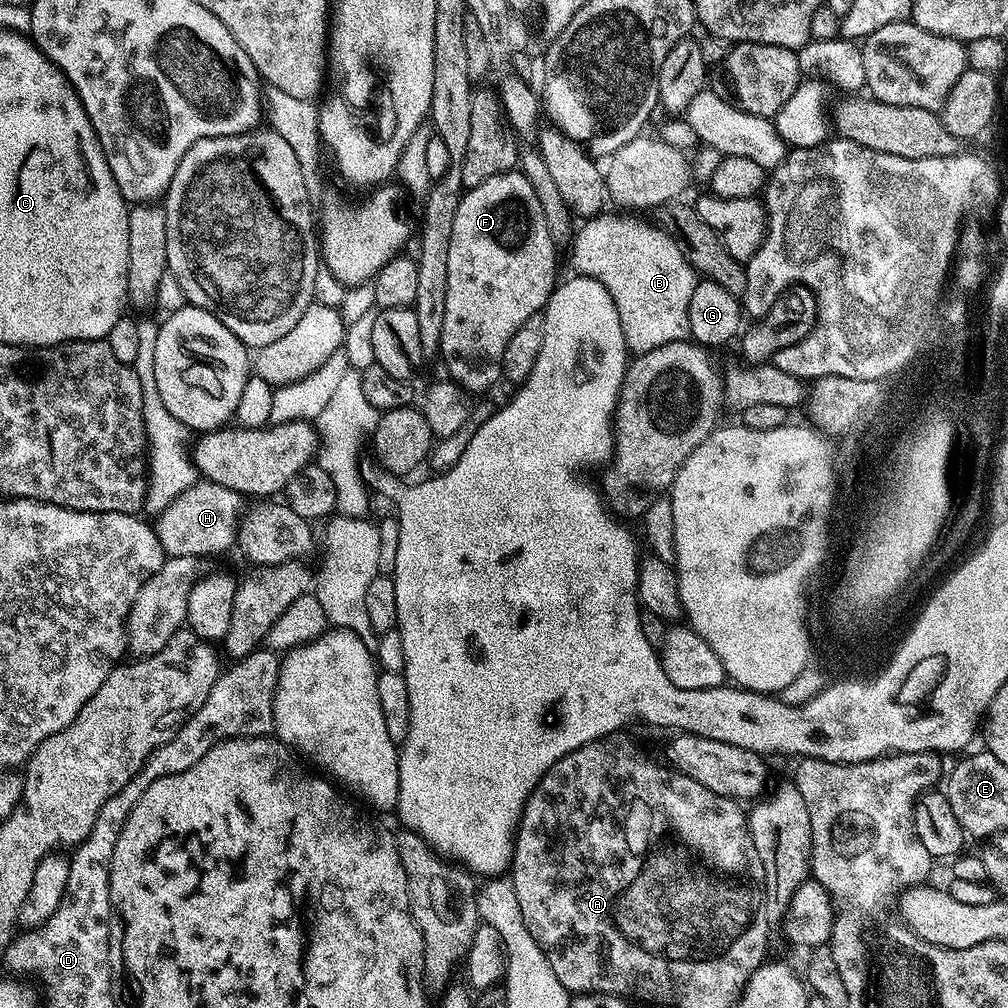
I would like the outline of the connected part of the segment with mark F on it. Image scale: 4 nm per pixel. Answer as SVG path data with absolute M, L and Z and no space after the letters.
M519 170L503 172L494 178L486 178L482 186L467 189L458 202L458 214L454 214L454 230L450 234L450 258L446 262L446 319L442 322L442 338L440 339L439 359L450 366L450 374L456 383L462 385L469 393L484 392L497 379L501 379L500 359L506 350L506 342L514 338L514 334L526 322L526 318L543 313L548 305L552 289L558 283L556 276L556 252L558 246L550 238L550 226L546 226L546 214L542 214L542 202L538 202L538 194L534 194L534 186L526 182Z

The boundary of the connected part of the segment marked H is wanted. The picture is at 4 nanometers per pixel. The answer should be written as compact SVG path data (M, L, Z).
M201 479L186 489L158 518L160 544L168 556L216 556L237 543L242 525L240 511L246 503L241 493Z

